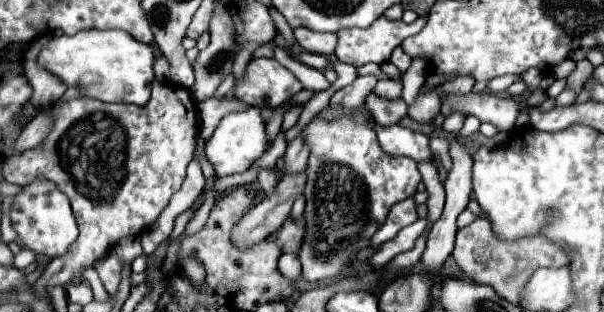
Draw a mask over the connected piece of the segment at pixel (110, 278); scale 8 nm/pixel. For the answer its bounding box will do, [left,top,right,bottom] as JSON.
[95,254,121,296]

